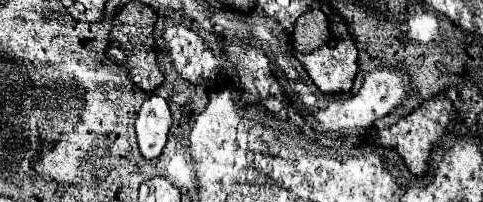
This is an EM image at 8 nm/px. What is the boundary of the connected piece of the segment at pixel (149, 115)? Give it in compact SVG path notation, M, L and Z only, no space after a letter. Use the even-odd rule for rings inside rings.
M159 95L147 97L135 121L139 151L143 153L143 157L153 159L161 155L167 143L169 127L171 127L171 111L167 101Z

